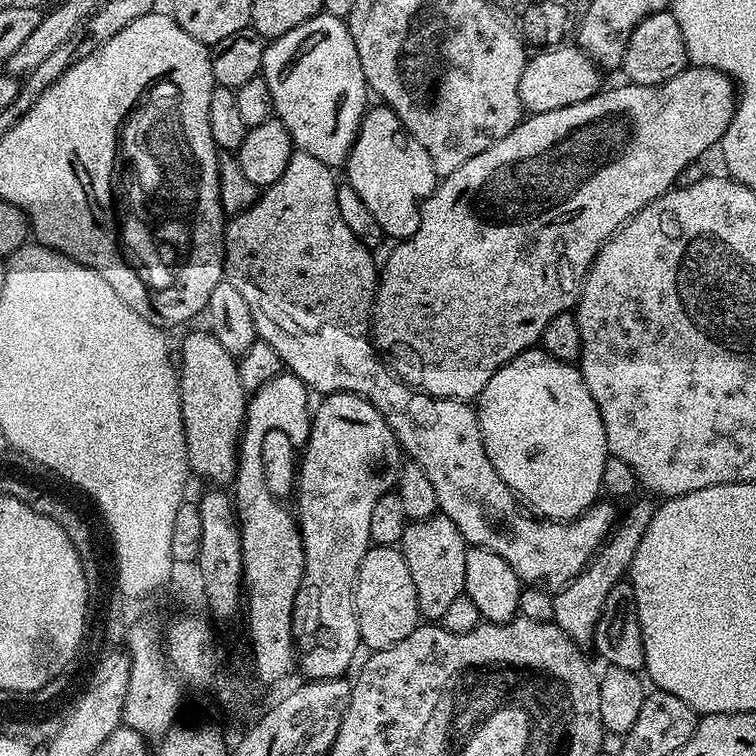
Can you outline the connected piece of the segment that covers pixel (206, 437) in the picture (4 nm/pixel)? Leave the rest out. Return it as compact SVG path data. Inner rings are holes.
M207 330L192 332L180 344L178 356L180 378L180 405L182 422L188 443L188 459L193 469L198 468L210 480L229 481L235 471L238 456L238 435L242 428L246 411L246 390L240 381L240 372L233 353L228 352Z

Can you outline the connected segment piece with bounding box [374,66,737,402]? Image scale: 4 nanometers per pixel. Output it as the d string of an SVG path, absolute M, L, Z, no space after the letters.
M695 66L685 68L683 72L661 84L624 82L621 88L607 88L574 106L538 112L521 119L519 126L510 130L506 138L494 142L494 146L482 150L482 154L470 158L470 162L458 166L454 174L443 177L432 195L425 200L424 207L420 210L418 230L414 230L414 234L408 239L399 241L395 245L396 249L389 254L388 261L379 269L374 305L375 343L381 349L388 348L389 354L392 355L391 363L405 384L410 384L429 396L475 401L486 382L490 382L490 378L501 366L525 352L527 348L541 343L546 326L550 326L555 316L575 309L580 302L585 277L604 244L632 217L643 211L646 205L653 204L660 196L671 192L679 181L676 179L703 152L708 152L711 148L713 151L719 145L724 131L730 126L737 101L734 97L734 84L729 77L723 72L715 72L712 68Z

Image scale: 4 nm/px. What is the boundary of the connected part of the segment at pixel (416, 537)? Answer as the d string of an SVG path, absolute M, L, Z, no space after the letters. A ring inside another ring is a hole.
M443 514L423 522L409 523L405 528L402 551L406 566L410 566L410 578L414 578L420 614L425 621L443 621L446 610L454 603L454 598L465 595L468 549L469 545L462 533L454 526L454 522Z

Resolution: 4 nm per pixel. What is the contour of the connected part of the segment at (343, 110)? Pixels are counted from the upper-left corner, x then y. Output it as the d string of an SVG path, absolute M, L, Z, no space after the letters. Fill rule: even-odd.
M321 14L275 37L264 49L262 75L270 86L275 115L292 137L293 145L318 158L318 162L343 165L370 97L347 23L339 16ZM292 40L304 40L296 57L292 57Z

